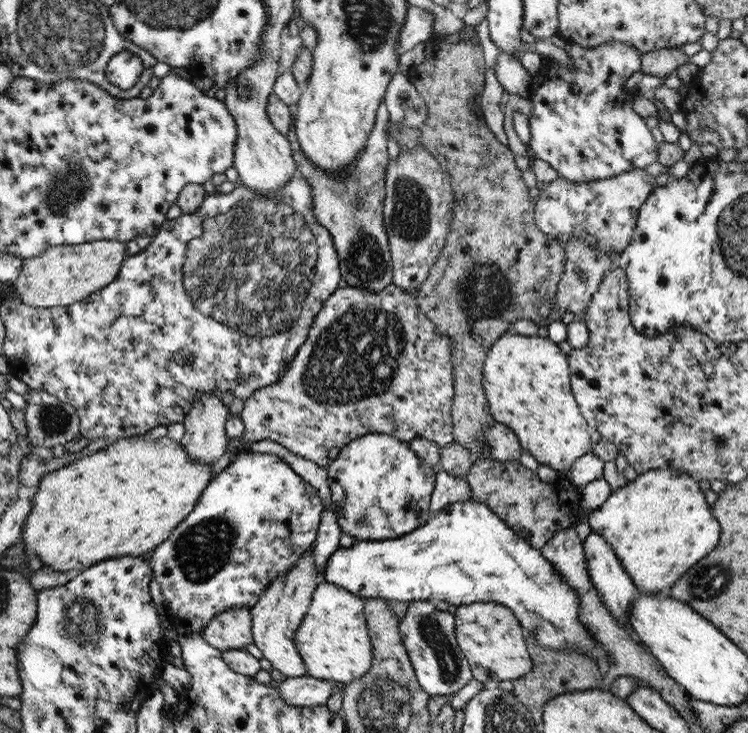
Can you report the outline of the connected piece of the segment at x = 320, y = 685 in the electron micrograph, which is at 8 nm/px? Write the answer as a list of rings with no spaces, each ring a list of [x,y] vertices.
[[[307,674],[302,678],[282,679],[277,691],[286,705],[314,707],[326,705],[329,697],[333,694],[334,688],[341,688],[343,692],[344,683],[320,680]]]

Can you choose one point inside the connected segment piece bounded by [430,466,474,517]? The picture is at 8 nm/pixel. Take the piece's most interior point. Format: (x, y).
(448, 489)

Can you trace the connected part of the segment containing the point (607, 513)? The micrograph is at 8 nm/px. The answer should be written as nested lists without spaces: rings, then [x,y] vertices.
[[[654,469],[637,475],[622,488],[612,491],[598,510],[583,514],[577,522],[588,522],[591,530],[600,534],[614,549],[624,570],[643,594],[669,592],[670,586],[696,562],[708,556],[720,540],[720,524],[706,504],[699,482],[688,473],[676,469]]]

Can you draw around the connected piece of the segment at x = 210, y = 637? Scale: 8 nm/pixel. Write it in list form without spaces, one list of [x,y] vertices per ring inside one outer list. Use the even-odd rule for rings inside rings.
[[[251,607],[234,608],[217,614],[200,632],[210,646],[220,651],[244,649],[253,642]]]

